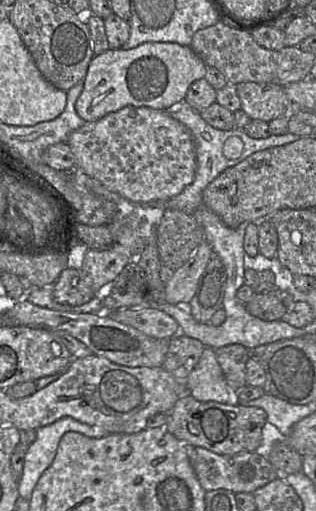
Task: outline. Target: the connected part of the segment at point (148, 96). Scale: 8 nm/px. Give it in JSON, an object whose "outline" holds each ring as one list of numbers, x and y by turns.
{"outline":[[145,42,129,50,109,49,94,55,84,86,75,102,77,114,86,122,96,121,125,106,167,111,184,102,189,86,205,77,207,65,191,49,172,42]]}

